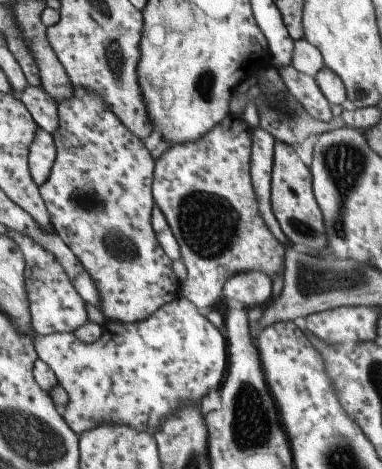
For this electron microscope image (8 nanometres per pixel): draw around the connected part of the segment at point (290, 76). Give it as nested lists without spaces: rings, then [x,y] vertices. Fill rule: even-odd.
[[[290,65],[278,68],[280,79],[286,84],[289,92],[306,108],[314,120],[326,123],[333,116],[330,104],[322,97],[312,77],[295,70]]]

